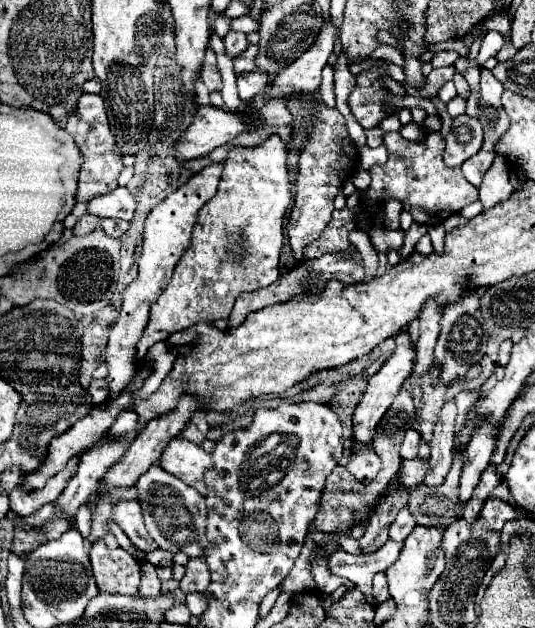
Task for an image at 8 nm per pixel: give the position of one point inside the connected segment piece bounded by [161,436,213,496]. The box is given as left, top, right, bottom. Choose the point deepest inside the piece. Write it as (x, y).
(184, 460)

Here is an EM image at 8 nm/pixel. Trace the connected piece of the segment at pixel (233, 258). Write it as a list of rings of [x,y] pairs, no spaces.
[[[271,136],[265,144],[255,148],[233,148],[225,160],[223,178],[219,192],[201,208],[191,246],[185,256],[177,262],[173,278],[165,292],[157,298],[151,308],[149,324],[143,332],[143,338],[137,342],[135,360],[141,362],[147,350],[175,332],[187,330],[197,322],[209,322],[219,318],[229,318],[233,304],[241,292],[253,292],[267,288],[279,278],[279,254],[283,248],[283,216],[291,206],[291,182],[287,170],[287,150],[279,136]]]

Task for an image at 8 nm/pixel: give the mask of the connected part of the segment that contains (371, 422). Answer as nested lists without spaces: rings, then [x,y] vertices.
[[[401,332],[401,336],[395,336],[395,342],[397,342],[397,348],[393,352],[393,356],[381,366],[381,370],[377,374],[373,374],[369,378],[369,384],[367,384],[367,390],[359,402],[359,406],[355,408],[355,414],[353,414],[353,444],[363,444],[363,446],[369,446],[375,438],[375,430],[377,430],[377,424],[381,420],[381,416],[387,412],[387,408],[393,404],[397,392],[401,390],[401,384],[409,378],[409,372],[413,370],[413,360],[415,360],[415,348],[409,344],[409,334],[407,332]]]

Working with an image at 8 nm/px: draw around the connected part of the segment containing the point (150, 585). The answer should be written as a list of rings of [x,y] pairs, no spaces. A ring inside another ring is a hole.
[[[147,560],[141,562],[141,586],[139,586],[139,596],[143,598],[155,598],[161,594],[161,582],[157,578],[155,566]]]

